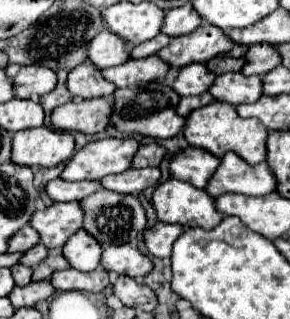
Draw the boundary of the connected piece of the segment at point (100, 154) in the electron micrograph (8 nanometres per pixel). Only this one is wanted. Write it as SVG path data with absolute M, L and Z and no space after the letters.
M106 137L84 145L68 161L62 177L68 181L102 179L110 173L122 173L132 167L140 143L134 137Z

